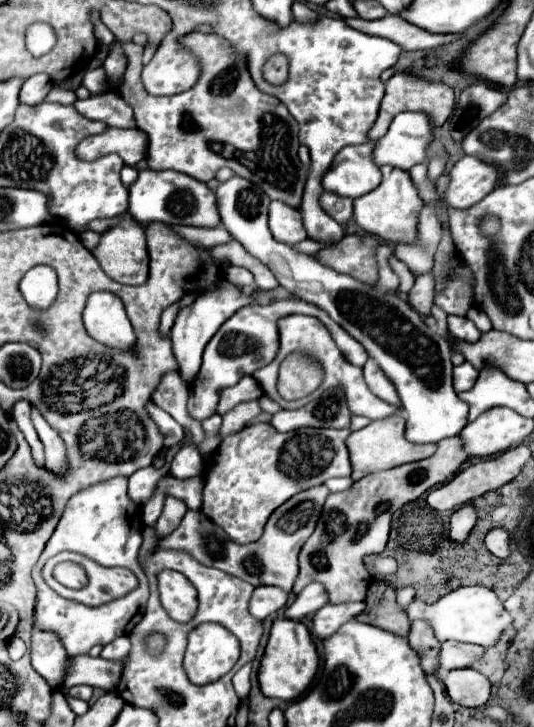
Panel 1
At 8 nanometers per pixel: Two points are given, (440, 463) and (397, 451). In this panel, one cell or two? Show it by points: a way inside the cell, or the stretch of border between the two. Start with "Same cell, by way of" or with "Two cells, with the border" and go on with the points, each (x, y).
Two cells, with the border (354, 481), (360, 480), (376, 471), (390, 470), (403, 464), (420, 462), (430, 458), (435, 455), (438, 443)

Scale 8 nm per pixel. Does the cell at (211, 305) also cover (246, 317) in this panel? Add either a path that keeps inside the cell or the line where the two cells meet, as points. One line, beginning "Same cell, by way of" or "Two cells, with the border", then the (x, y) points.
Two cells, with the border (191, 383), (201, 369), (205, 346), (217, 333), (217, 330), (235, 312), (257, 301)

